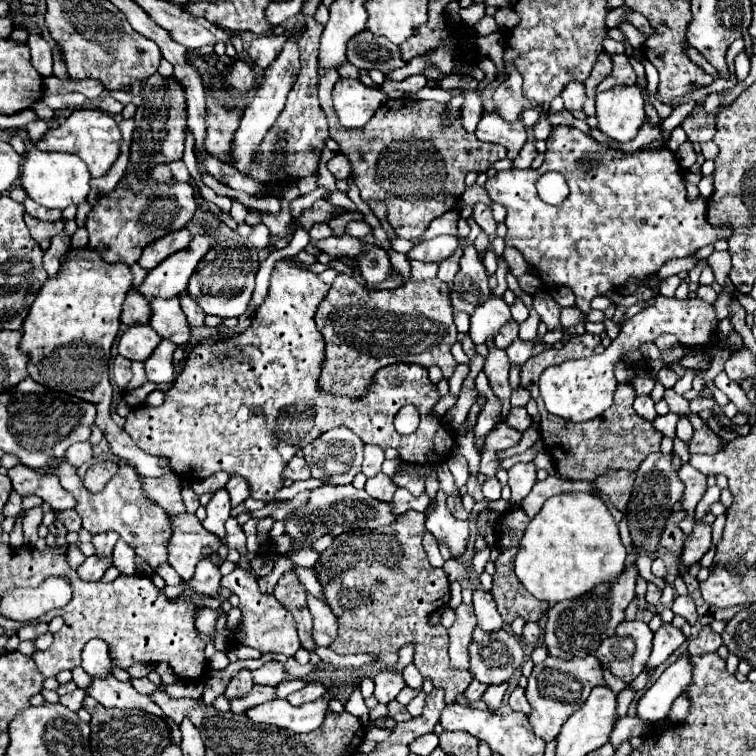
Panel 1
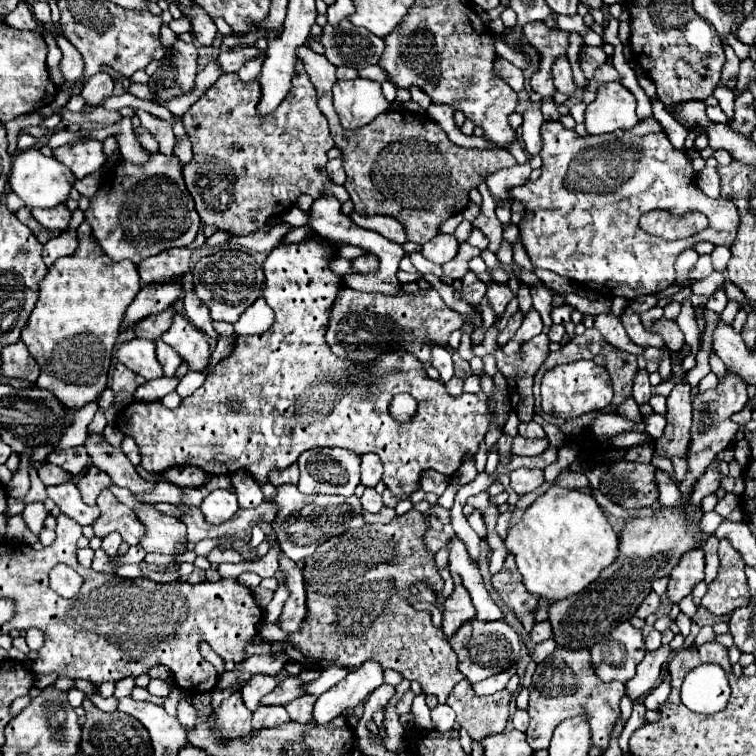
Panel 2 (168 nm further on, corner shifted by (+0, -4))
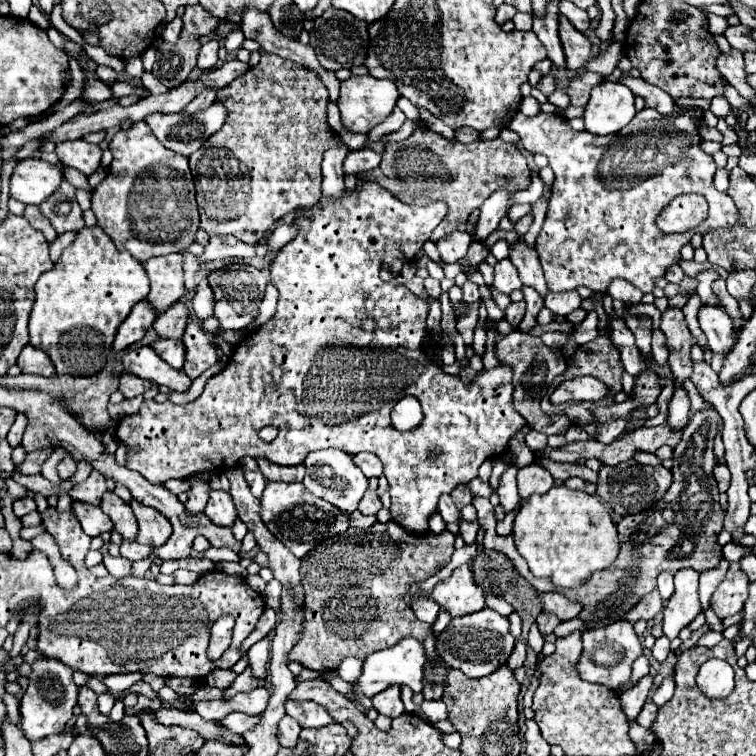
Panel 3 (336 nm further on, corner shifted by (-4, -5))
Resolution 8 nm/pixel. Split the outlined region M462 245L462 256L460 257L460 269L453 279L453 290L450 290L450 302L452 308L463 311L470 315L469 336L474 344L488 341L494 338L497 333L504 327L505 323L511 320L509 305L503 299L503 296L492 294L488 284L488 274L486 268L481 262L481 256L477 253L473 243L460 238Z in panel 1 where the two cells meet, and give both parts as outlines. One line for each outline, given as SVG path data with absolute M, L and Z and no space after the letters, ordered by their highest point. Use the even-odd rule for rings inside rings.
M460 238L462 256L460 257L460 269L453 279L453 290L450 290L450 302L452 308L471 315L485 303L492 295L488 284L488 274L481 262L481 256L477 253L473 243Z
M492 294L470 315L469 336L474 344L484 344L488 339L494 338L509 320L511 320L509 305L503 296Z

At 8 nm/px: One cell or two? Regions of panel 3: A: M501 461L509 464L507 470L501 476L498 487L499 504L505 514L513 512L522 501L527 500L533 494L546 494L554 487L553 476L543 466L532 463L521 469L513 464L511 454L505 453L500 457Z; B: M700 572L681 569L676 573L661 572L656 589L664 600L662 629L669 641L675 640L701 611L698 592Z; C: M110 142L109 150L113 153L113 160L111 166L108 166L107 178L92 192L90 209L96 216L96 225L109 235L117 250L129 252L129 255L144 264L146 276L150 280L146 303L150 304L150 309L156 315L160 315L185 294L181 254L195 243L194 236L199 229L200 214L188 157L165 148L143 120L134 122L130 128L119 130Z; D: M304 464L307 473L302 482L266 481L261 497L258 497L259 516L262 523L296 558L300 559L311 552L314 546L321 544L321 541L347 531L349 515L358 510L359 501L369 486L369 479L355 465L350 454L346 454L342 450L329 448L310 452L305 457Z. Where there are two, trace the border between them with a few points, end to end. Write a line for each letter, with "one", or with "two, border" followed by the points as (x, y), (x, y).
A: two, border (518, 469), (515, 480), (522, 500)
B: two, border (674, 573), (673, 592), (664, 601)
C: two, border (181, 253), (172, 252), (170, 254), (153, 256), (144, 265)
D: two, border (302, 482), (315, 495), (328, 501), (348, 515)

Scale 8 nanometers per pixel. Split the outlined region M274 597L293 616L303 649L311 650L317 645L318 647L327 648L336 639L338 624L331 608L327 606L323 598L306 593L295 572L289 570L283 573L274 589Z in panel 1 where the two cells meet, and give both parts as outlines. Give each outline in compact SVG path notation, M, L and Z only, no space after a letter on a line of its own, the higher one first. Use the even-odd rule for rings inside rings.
M292 570L283 573L274 589L274 597L293 616L301 647L311 650L315 647L311 636L312 616L309 612L306 591L297 574Z
M306 593L309 612L312 616L311 636L315 646L329 647L337 637L337 618L323 598Z

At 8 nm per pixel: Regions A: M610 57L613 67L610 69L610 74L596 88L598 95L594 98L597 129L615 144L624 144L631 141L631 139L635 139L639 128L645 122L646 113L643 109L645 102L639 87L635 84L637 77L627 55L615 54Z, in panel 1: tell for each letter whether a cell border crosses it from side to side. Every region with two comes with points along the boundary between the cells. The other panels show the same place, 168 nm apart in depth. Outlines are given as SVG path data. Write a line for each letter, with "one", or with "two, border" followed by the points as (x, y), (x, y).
A: two, border (634, 84), (617, 84), (598, 92)

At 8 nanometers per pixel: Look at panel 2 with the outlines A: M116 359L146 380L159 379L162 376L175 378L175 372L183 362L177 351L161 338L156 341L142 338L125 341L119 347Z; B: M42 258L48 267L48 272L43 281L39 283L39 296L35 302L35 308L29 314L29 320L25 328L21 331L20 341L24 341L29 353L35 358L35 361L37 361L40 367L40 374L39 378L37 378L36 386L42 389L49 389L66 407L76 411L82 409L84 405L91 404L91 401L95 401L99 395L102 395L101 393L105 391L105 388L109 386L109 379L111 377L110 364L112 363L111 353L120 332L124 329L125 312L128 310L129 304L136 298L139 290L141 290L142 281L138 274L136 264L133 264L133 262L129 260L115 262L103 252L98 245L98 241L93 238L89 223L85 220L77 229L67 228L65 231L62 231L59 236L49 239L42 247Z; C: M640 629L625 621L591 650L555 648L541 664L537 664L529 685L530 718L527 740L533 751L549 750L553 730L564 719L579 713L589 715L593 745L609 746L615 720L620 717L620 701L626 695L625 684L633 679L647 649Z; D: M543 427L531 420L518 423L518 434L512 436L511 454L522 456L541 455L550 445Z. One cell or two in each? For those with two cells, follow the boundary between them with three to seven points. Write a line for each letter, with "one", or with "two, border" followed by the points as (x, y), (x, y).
A: two, border (156, 341), (155, 358), (160, 365), (163, 375)
B: two, border (76, 229), (77, 244), (73, 252), (57, 258), (48, 268)
C: two, border (590, 650), (592, 669), (596, 676), (605, 682), (617, 680), (623, 684)
D: two, border (518, 434), (520, 433), (530, 438), (544, 438)

